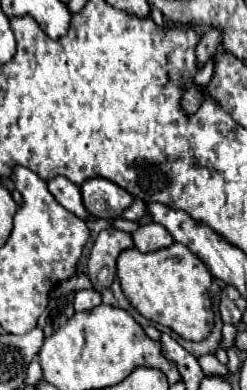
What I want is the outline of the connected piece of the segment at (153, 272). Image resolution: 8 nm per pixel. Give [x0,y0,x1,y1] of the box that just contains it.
[118,242,214,342]

